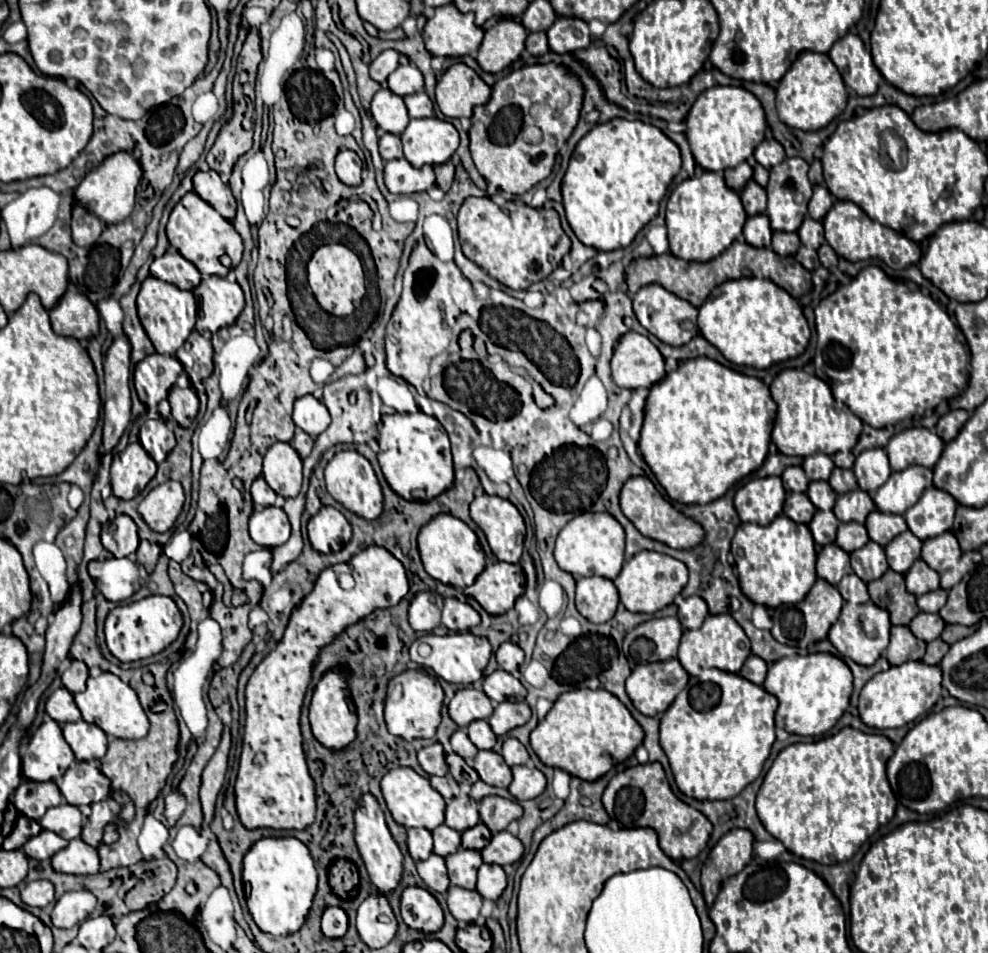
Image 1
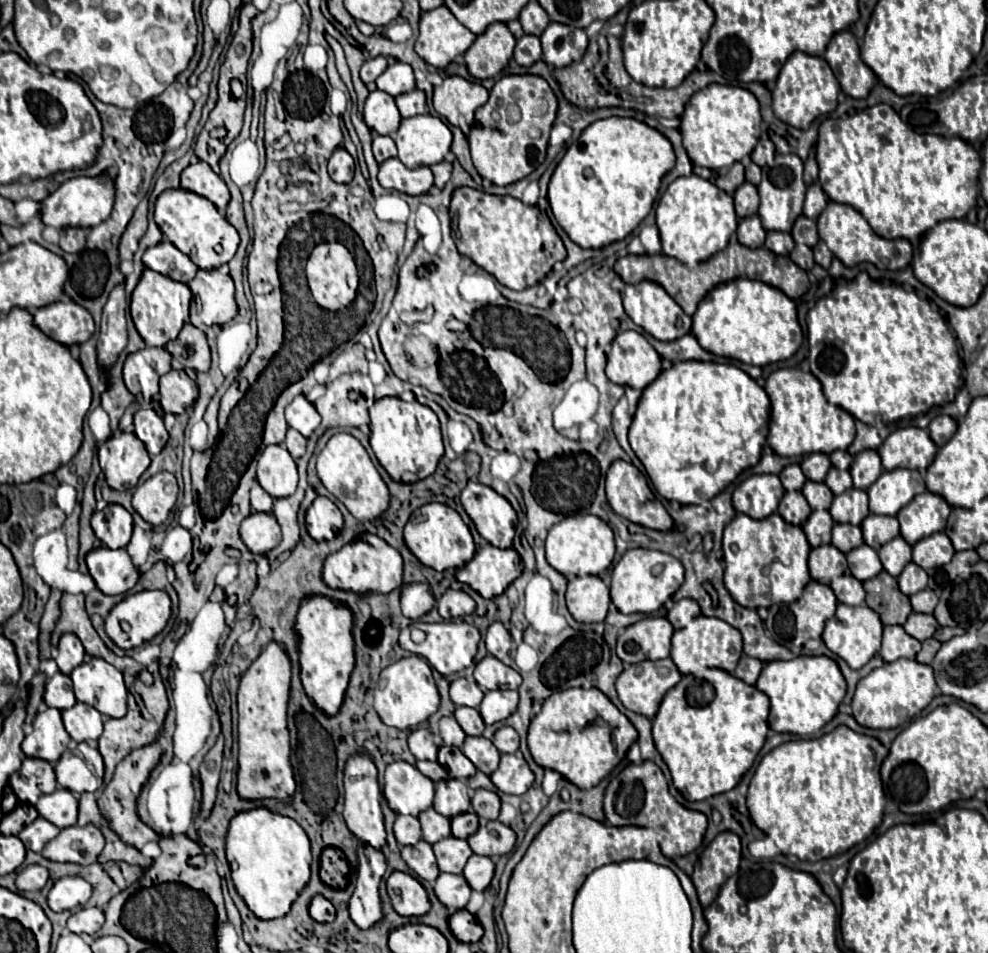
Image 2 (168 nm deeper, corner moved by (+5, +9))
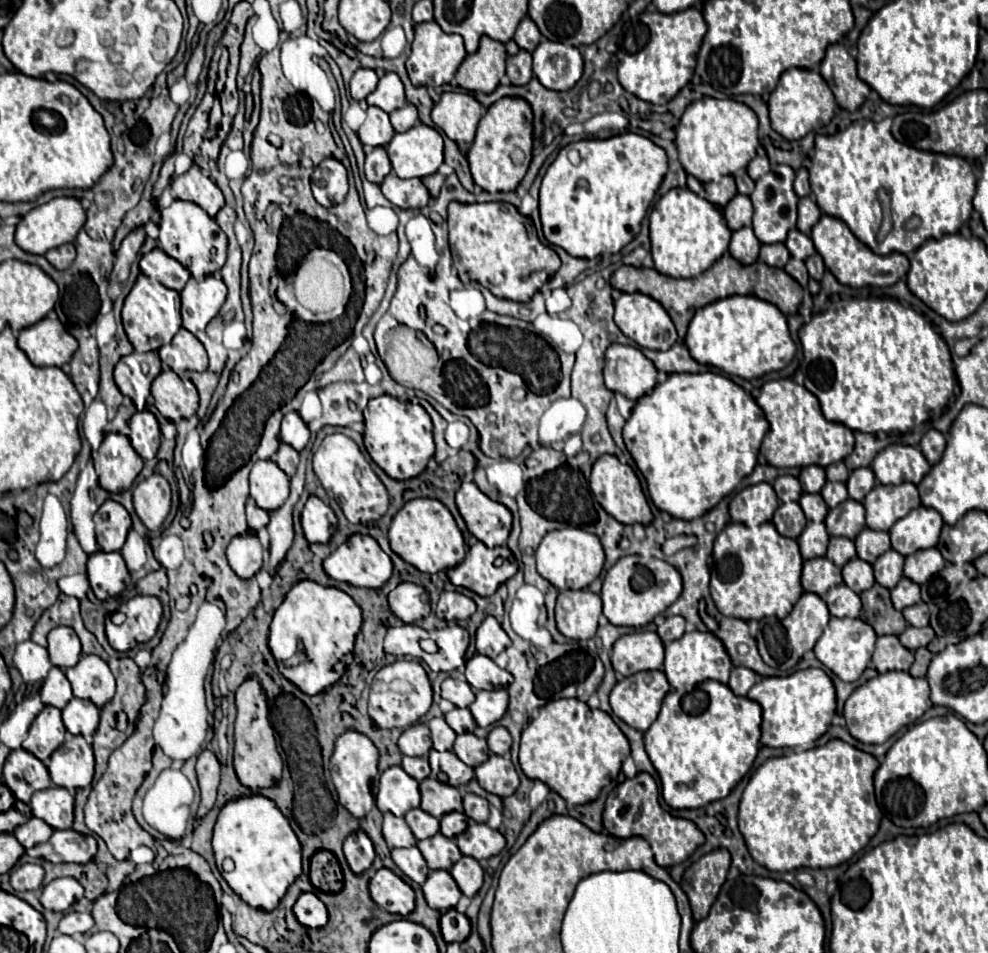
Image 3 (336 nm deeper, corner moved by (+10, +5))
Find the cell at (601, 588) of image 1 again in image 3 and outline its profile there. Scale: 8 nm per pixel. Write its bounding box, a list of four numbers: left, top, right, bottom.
[556,589,602,639]

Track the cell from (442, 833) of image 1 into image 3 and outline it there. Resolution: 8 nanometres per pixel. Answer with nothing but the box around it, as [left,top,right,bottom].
[404,809,440,841]

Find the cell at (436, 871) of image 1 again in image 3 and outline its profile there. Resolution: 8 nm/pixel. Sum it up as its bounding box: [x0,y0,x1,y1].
[392,847,430,885]

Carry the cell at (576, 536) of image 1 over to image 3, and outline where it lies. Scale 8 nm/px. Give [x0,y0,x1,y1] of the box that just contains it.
[536,527,606,589]

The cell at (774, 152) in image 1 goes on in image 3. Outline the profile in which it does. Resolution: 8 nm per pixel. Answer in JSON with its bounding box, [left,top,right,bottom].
[747,155,770,181]

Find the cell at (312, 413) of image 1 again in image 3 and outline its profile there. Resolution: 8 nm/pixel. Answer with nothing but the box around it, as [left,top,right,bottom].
[280,411,310,451]

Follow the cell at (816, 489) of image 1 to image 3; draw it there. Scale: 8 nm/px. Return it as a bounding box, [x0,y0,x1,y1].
[798,493,828,521]

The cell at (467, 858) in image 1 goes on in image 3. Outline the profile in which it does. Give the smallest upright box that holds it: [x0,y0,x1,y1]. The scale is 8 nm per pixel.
[416,833,462,871]

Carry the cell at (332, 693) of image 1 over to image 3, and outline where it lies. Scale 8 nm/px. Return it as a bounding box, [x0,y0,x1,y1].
[270,581,362,695]

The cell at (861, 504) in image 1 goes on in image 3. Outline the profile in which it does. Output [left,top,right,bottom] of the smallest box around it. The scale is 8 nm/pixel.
[826,499,866,539]

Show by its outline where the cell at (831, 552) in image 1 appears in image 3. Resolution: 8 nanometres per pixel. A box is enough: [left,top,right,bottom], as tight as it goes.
[802,557,842,597]

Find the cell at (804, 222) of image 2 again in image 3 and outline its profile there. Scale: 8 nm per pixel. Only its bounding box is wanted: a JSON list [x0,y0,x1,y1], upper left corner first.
[786,229,816,259]

